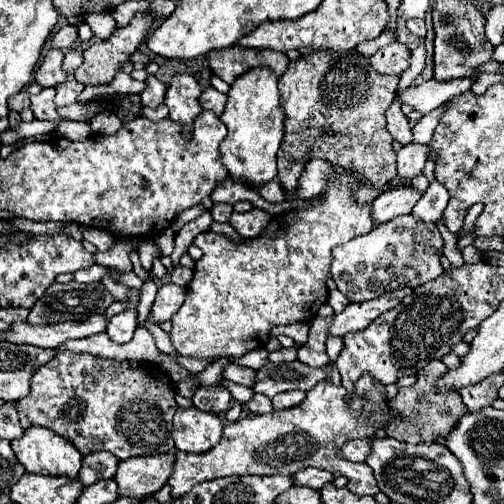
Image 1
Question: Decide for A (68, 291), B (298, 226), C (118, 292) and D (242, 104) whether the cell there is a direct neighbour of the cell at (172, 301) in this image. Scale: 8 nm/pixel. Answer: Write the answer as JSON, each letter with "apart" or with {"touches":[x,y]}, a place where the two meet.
{"A":"apart","B":{"touches":[180,305]},"C":"apart","D":"apart"}

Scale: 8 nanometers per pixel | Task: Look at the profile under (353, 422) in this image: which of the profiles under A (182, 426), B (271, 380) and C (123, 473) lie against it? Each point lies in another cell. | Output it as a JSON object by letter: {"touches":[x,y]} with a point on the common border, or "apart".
{"A":{"touches":[207,450]},"B":{"touches":[316,384]},"C":{"touches":[173,467]}}

